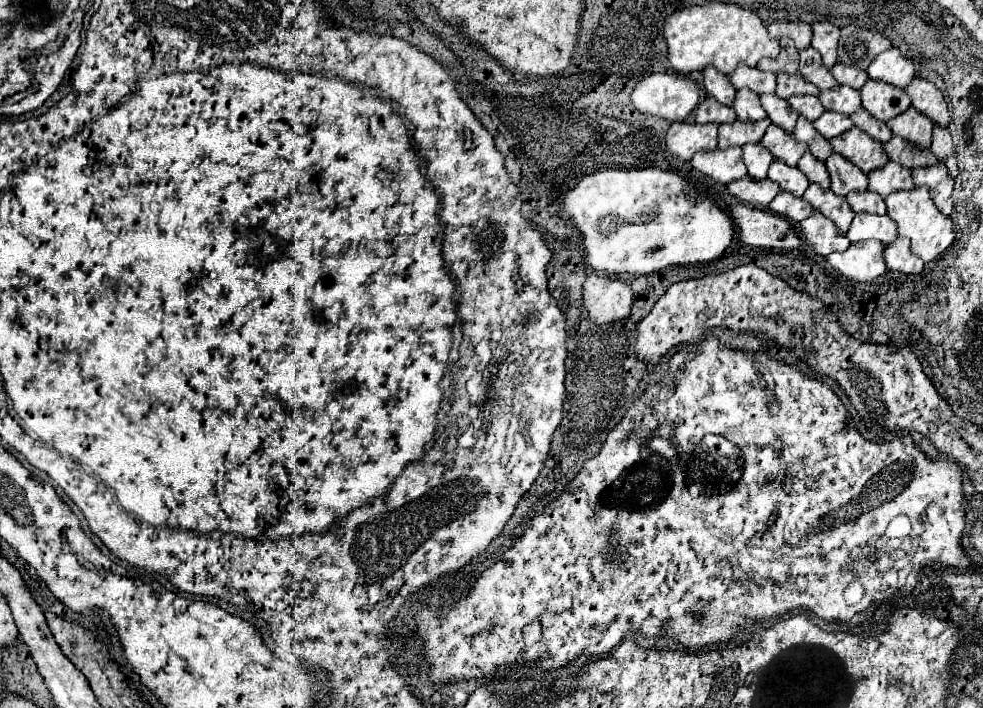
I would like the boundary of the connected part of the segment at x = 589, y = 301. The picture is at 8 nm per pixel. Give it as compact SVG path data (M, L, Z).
M589 274L583 284L585 308L589 310L589 318L595 324L609 324L613 320L621 320L629 316L633 290L629 282L621 278Z

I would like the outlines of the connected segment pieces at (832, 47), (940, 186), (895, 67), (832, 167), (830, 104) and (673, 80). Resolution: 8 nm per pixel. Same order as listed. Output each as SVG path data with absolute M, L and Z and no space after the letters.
M815 22L813 24L813 40L811 46L821 52L823 64L831 68L837 62L837 42L839 42L839 28L831 22Z
M937 162L933 166L919 166L913 172L915 186L927 186L931 192L933 202L937 208L949 216L951 214L951 192L953 192L953 178L949 178L949 170L943 162Z
M889 48L881 52L875 58L875 62L869 64L867 74L869 78L877 78L899 88L907 88L907 84L915 76L915 68L913 68L913 62L905 58L897 48Z
M833 152L825 164L831 174L831 190L837 196L847 196L853 190L861 192L867 188L867 174L847 158L841 158L841 154Z
M837 86L833 90L819 92L819 100L823 102L823 106L827 110L841 112L841 114L847 114L847 116L851 116L855 110L861 108L859 90L853 90L849 86Z
M653 72L635 86L631 100L639 112L683 122L699 102L699 86L687 76Z

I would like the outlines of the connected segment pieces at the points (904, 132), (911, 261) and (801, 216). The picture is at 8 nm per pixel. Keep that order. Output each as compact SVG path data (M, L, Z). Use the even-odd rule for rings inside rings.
M909 106L909 110L905 110L905 114L899 114L897 118L891 118L887 122L887 126L893 130L895 136L905 138L919 148L929 148L931 146L933 122L925 114L913 110L913 106Z
M895 238L893 246L885 248L885 262L887 268L899 270L903 274L919 274L923 270L923 262L909 250L907 238Z
M785 190L779 192L779 194L773 198L773 202L769 204L769 208L771 208L775 214L787 218L789 222L801 222L801 220L805 220L805 218L813 212L813 206L809 206L809 202L805 202L803 198L793 196L793 194L785 192Z

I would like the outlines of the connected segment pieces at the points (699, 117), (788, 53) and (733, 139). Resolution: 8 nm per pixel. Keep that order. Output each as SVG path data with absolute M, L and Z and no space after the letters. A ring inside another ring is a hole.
M707 96L703 102L699 102L695 112L697 112L695 120L699 124L707 124L707 122L723 124L723 122L733 122L737 118L735 110L731 106L723 106L715 98L711 98L711 96Z
M783 38L781 40L781 52L779 58L763 58L757 68L761 70L769 70L769 72L787 72L787 74L795 74L799 68L799 52L793 46L791 38Z
M763 118L761 122L741 122L735 120L733 124L719 126L719 148L729 146L745 146L749 142L759 142L771 124L769 118Z

